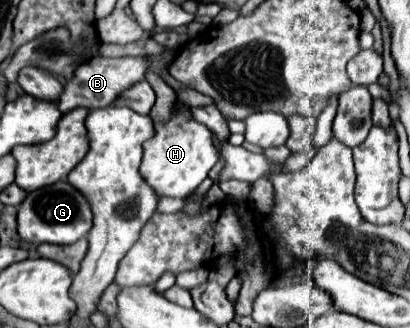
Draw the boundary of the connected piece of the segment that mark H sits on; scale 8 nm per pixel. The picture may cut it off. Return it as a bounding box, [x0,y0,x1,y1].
[141,102,219,198]

